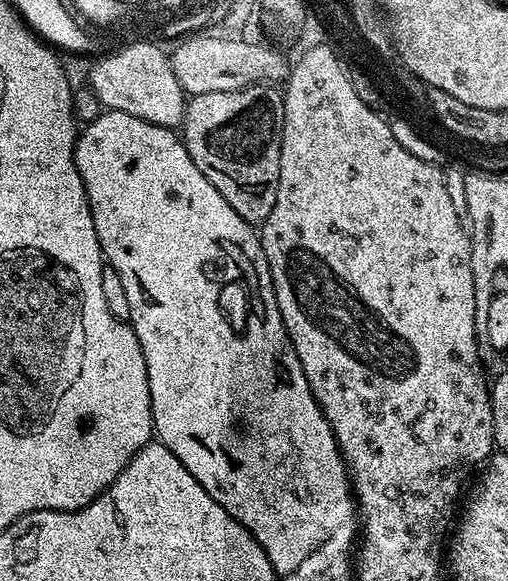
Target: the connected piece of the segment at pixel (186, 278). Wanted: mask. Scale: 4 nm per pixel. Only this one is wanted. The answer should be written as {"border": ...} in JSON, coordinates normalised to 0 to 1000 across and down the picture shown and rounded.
{"border":[[[215,188],[199,193],[199,196],[199,201],[185,203],[167,222],[163,217],[161,227],[150,238],[146,274],[150,275],[150,293],[165,317],[169,343],[177,349],[177,363],[185,377],[185,398],[197,413],[199,437],[211,461],[232,466],[232,480],[240,480],[240,494],[246,497],[256,520],[252,552],[260,561],[260,568],[272,577],[272,590],[280,597],[287,618],[287,645],[295,666],[295,707],[299,709],[299,735],[305,757],[317,759],[327,769],[335,769],[335,776],[343,776],[343,783],[350,783],[350,790],[362,799],[366,811],[374,811],[374,818],[382,818],[382,824],[390,824],[390,831],[398,831],[398,838],[406,838],[409,850],[431,869],[445,873],[445,880],[453,880],[453,886],[461,886],[461,893],[469,893],[469,900],[476,900],[476,907],[484,907],[484,914],[492,914],[492,921],[500,921],[500,928],[508,928],[516,948],[524,948],[533,971],[543,966],[697,966],[697,940],[705,931],[705,871],[685,819],[685,804],[677,799],[677,787],[669,780],[657,742],[650,735],[646,723],[638,719],[630,695],[618,687],[618,680],[610,673],[610,659],[602,659],[594,625],[587,625],[587,611],[579,604],[563,563],[555,556],[555,542],[547,535],[547,522],[535,492],[535,475],[528,465],[524,439],[512,423],[506,396],[490,387],[486,380],[478,380],[469,370],[469,363],[461,363],[461,356],[453,356],[453,349],[445,349],[445,343],[437,343],[437,336],[425,327],[421,315],[413,315],[413,308],[406,308],[406,301],[398,301],[398,294],[390,294],[390,287],[382,287],[382,274],[374,274],[352,227],[329,222],[323,215],[305,215],[293,208],[281,208],[264,198],[248,198],[240,191]]]}

